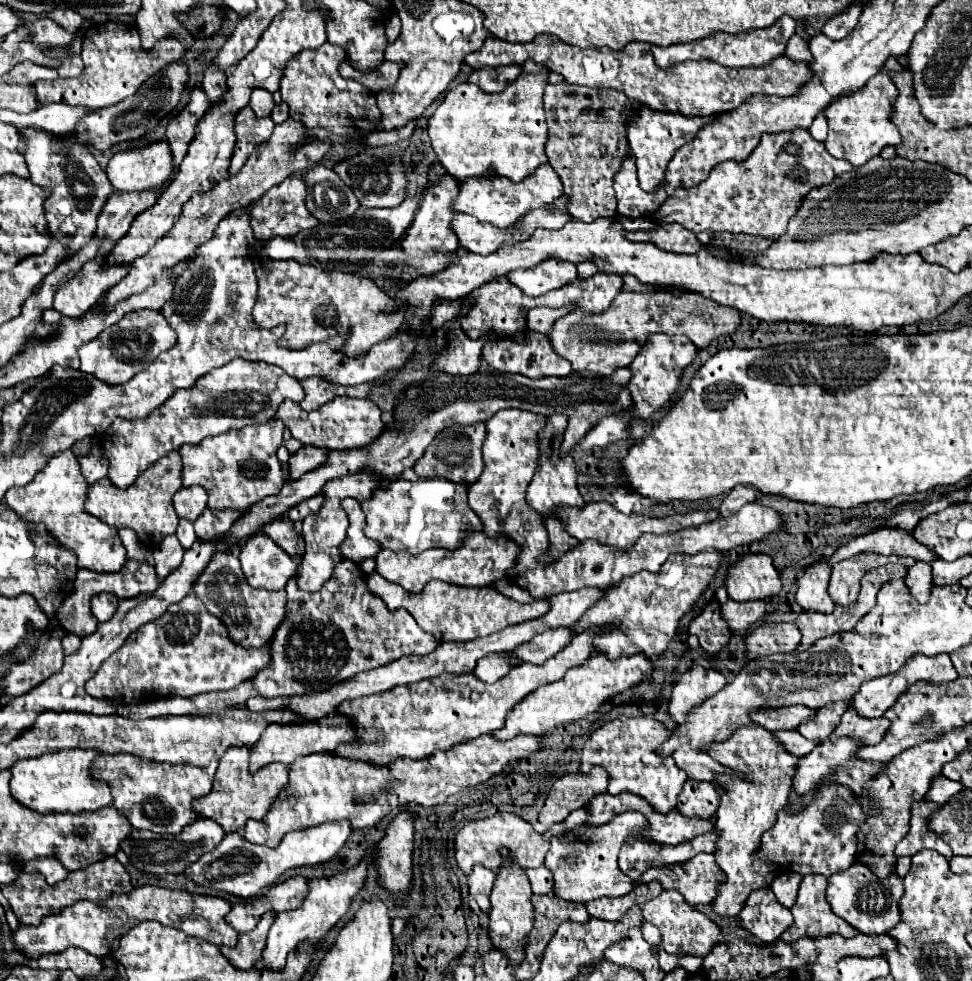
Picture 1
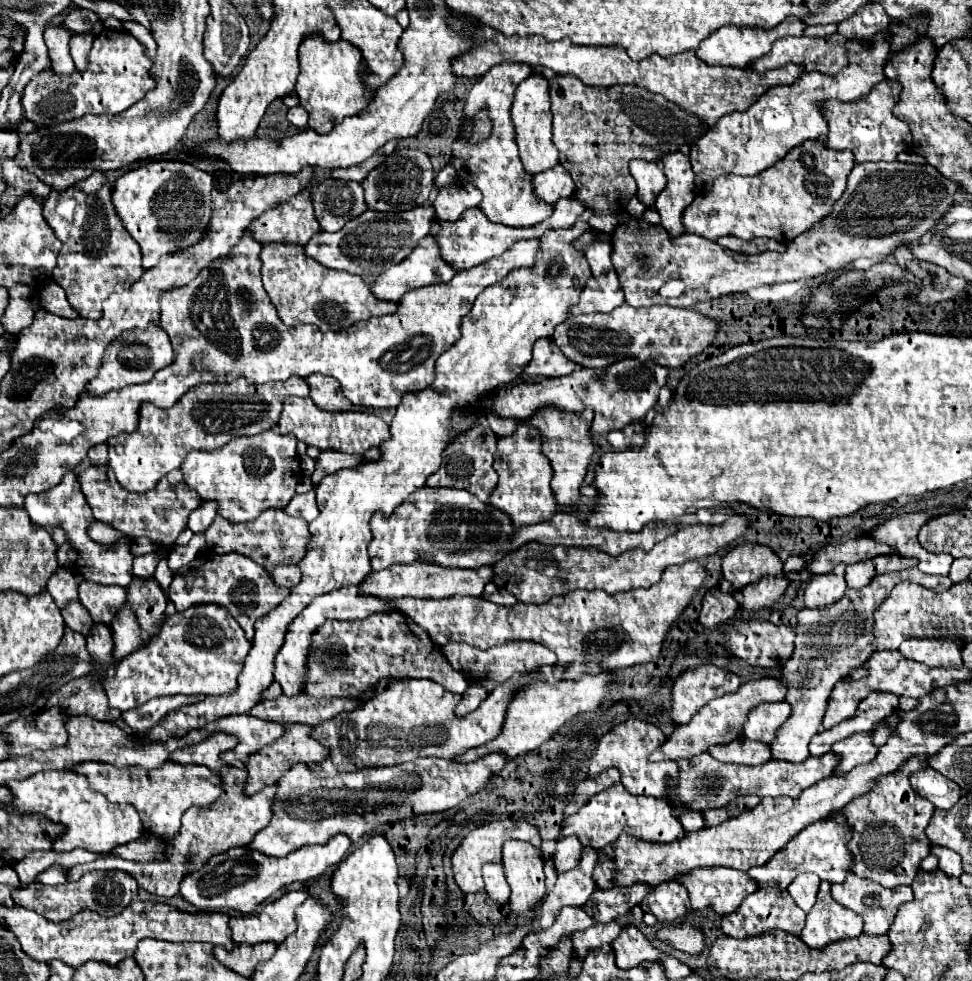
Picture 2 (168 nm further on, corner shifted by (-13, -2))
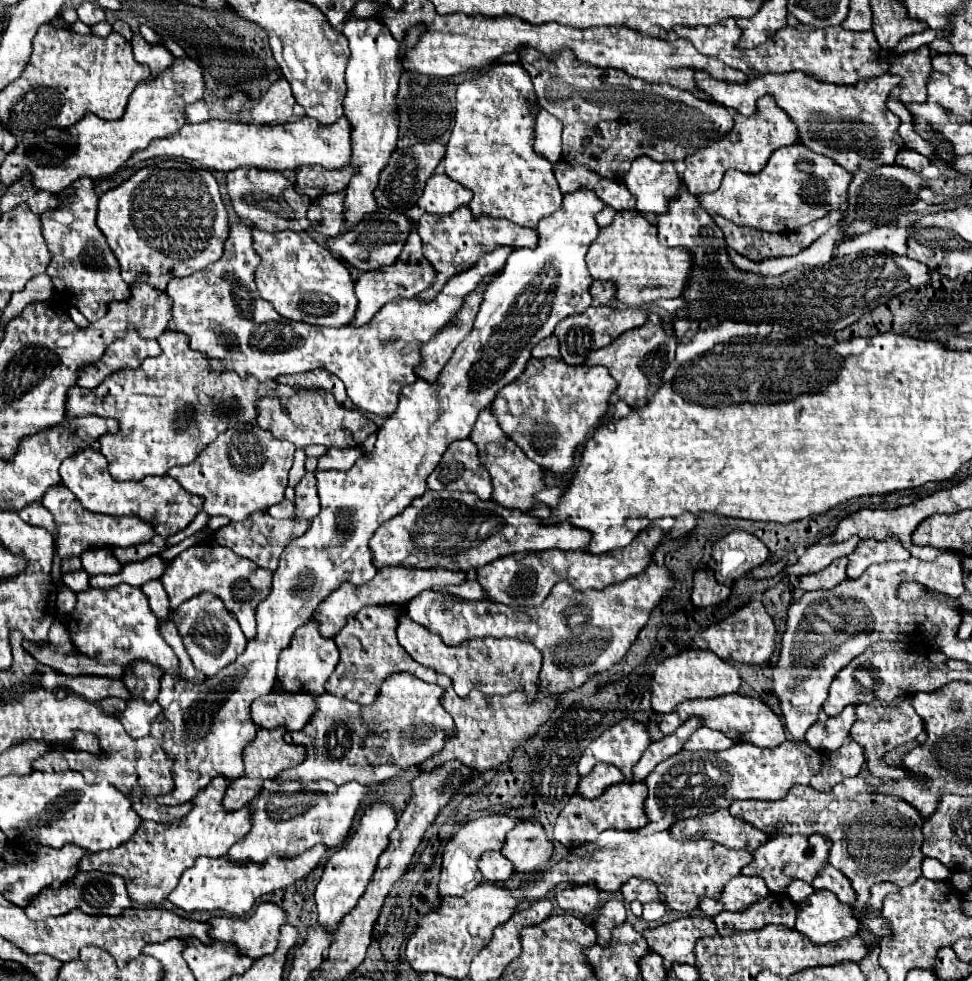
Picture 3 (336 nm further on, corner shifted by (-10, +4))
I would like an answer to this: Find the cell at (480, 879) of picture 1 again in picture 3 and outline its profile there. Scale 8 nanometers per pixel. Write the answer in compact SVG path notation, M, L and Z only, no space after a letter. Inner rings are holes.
M485 852L479 860L479 872L491 884L503 884L513 874L513 864L501 852Z

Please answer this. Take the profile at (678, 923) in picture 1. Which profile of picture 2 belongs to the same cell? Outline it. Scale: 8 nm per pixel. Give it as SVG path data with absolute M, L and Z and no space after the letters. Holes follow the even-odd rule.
M664 882L652 888L652 892L640 902L640 908L644 912L654 914L658 922L676 924L688 920L686 900L688 892L680 882Z

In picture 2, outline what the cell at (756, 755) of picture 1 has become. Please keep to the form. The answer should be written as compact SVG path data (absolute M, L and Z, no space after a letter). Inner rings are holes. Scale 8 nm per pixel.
M906 568L900 572L880 574L860 590L848 588L844 596L830 606L804 608L798 612L794 652L788 662L784 662L780 676L780 680L788 688L784 700L792 706L792 716L778 730L778 740L770 744L774 758L794 758L794 762L802 762L810 756L808 742L822 728L822 718L834 684L848 676L852 670L860 668L876 652L874 612L886 600L890 590L902 580L918 582L920 586L932 588L936 592L944 592L948 590L948 586L954 584L948 576L930 576L920 572L918 568Z

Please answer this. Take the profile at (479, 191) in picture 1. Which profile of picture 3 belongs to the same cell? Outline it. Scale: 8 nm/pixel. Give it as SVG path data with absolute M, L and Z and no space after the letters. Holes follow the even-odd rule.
M433 174L417 204L429 214L451 214L459 206L469 204L469 200L471 192L465 186L457 184L447 174Z

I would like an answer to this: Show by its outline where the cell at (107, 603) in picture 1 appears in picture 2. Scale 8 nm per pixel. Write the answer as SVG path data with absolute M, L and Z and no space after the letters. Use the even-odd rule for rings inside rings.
M84 580L78 586L78 600L86 606L94 622L108 624L112 622L112 614L116 614L118 606L126 602L126 588L122 586L100 586L96 582Z

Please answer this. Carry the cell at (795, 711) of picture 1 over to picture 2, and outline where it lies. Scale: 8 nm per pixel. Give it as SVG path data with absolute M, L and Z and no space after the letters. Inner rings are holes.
M786 702L778 704L760 704L748 712L748 720L744 722L744 736L750 740L758 740L764 744L772 744L776 740L778 728L786 722L792 708Z

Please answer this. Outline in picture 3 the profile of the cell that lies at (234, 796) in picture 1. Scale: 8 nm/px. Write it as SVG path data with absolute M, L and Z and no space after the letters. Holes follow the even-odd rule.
M217 776L217 780L211 780L211 784L193 798L193 808L181 822L141 822L131 840L119 844L119 848L113 848L109 852L87 854L81 860L79 870L93 868L101 872L119 874L125 878L131 900L139 904L163 902L177 886L181 872L189 868L199 856L225 856L229 848L249 832L249 806L243 806L241 810L233 812L221 806L227 784L229 780L225 780L225 776Z

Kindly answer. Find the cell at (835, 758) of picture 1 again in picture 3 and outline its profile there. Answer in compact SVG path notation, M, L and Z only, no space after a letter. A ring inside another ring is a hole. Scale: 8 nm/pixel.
M785 740L775 748L757 748L753 744L737 744L721 752L689 752L679 754L657 764L645 778L649 796L645 800L645 814L649 824L639 832L651 834L671 828L677 818L709 814L729 808L733 800L781 800L795 784L809 784L811 776L821 768L821 756L809 748L807 742Z

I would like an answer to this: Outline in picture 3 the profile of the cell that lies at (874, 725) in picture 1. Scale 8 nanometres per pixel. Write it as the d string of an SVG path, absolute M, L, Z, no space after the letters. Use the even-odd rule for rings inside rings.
M849 740L847 744L843 744L835 752L831 752L831 754L825 752L823 768L819 774L815 774L811 778L809 786L815 790L831 790L843 778L857 776L863 764L865 764L863 748L855 740Z

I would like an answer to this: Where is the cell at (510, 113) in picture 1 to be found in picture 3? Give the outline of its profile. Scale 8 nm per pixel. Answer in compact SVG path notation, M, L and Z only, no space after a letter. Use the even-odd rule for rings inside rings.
M537 104L533 106L533 118L533 150L551 164L557 164L561 156L561 122Z

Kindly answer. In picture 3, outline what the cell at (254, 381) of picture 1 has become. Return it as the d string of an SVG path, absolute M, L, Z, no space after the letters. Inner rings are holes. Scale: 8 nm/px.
M165 330L159 336L161 356L145 358L143 368L137 370L119 370L111 374L105 382L101 382L95 390L87 390L75 386L67 396L67 416L85 416L97 414L119 420L119 432L113 436L103 436L99 440L101 454L109 462L109 472L115 480L143 480L145 476L163 476L171 466L189 464L203 450L199 444L211 444L221 432L235 424L249 424L257 418L257 396L273 396L290 398L295 395L296 388L269 380L265 384L255 378L239 378L235 372L213 372L207 358L201 352L189 348L189 338L181 332Z

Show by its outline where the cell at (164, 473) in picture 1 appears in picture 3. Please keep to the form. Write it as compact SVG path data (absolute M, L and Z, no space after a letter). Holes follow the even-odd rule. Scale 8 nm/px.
M83 448L81 452L69 456L63 460L61 468L61 482L77 496L77 500L83 504L83 508L99 514L111 514L111 516L137 516L141 520L149 520L159 536L171 536L179 530L183 530L201 510L203 500L201 496L193 496L185 492L173 480L171 476L149 476L139 482L117 482L111 478L107 470L107 460L101 456L101 452L95 452L91 448Z

